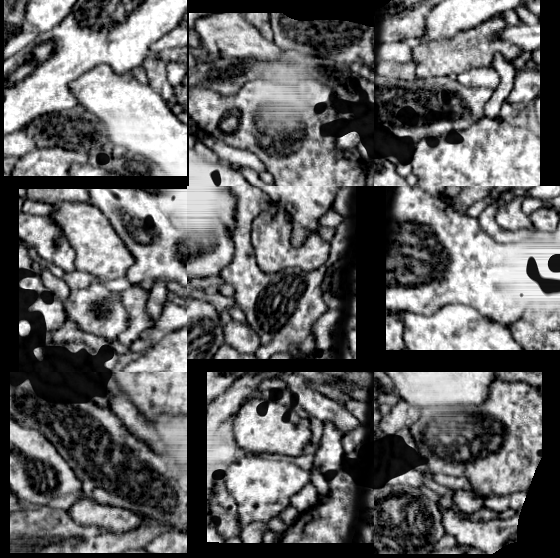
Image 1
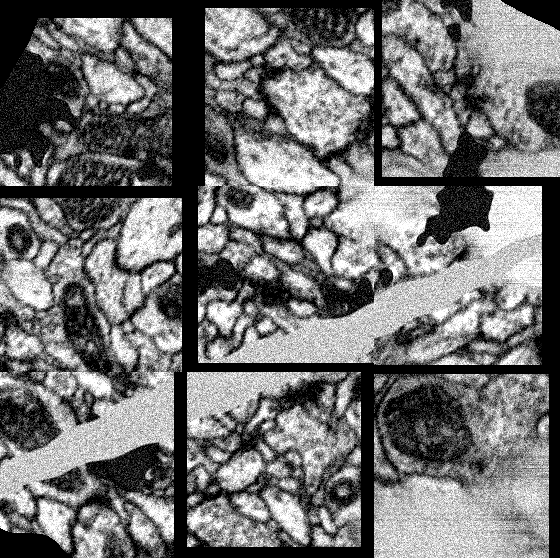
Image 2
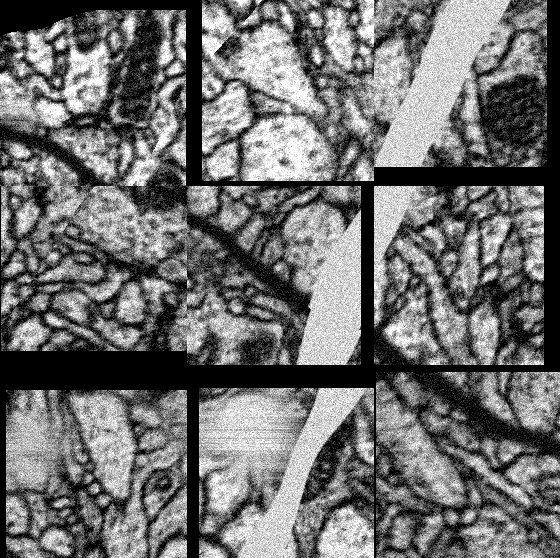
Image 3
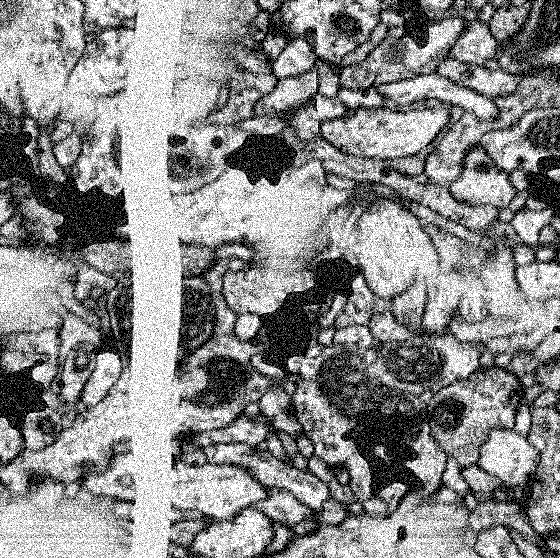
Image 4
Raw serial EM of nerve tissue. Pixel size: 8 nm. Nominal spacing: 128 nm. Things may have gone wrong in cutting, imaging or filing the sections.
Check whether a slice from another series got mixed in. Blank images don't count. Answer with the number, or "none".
none

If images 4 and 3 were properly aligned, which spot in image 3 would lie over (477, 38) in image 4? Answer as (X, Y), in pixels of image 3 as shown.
(506, 35)

